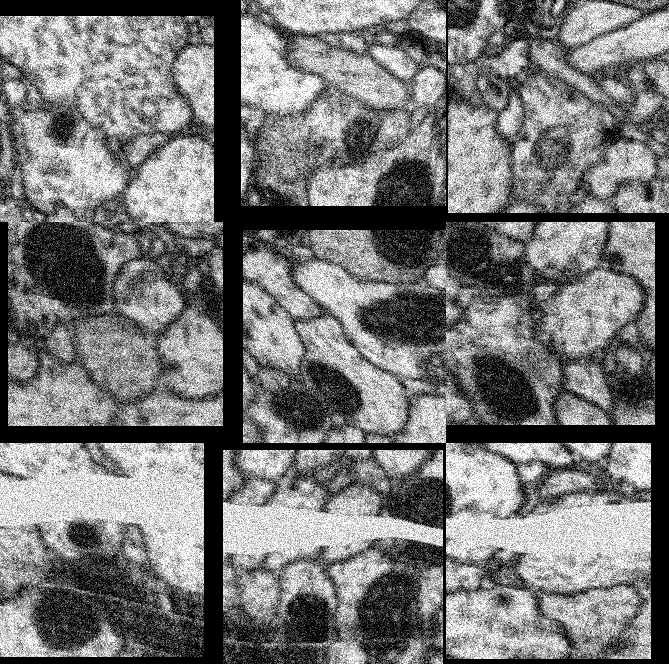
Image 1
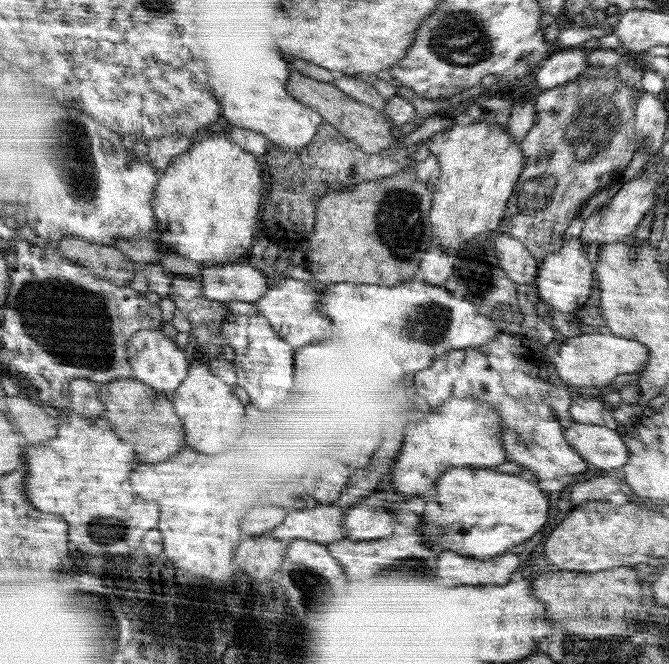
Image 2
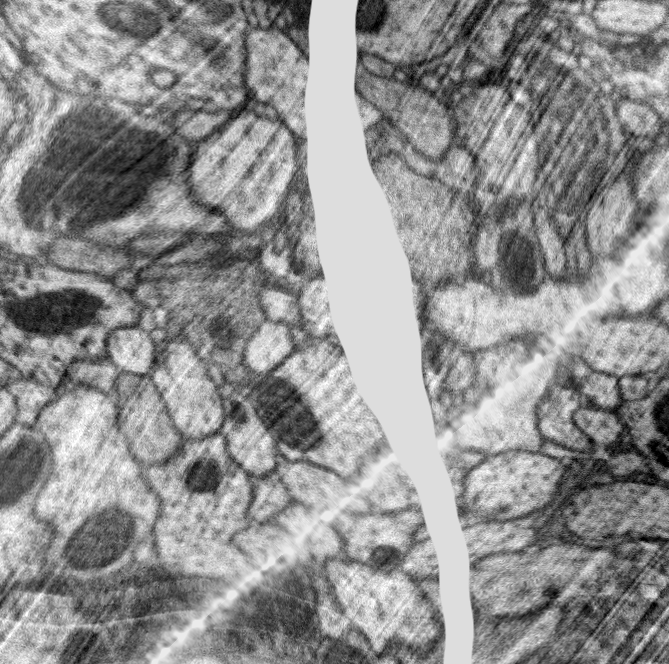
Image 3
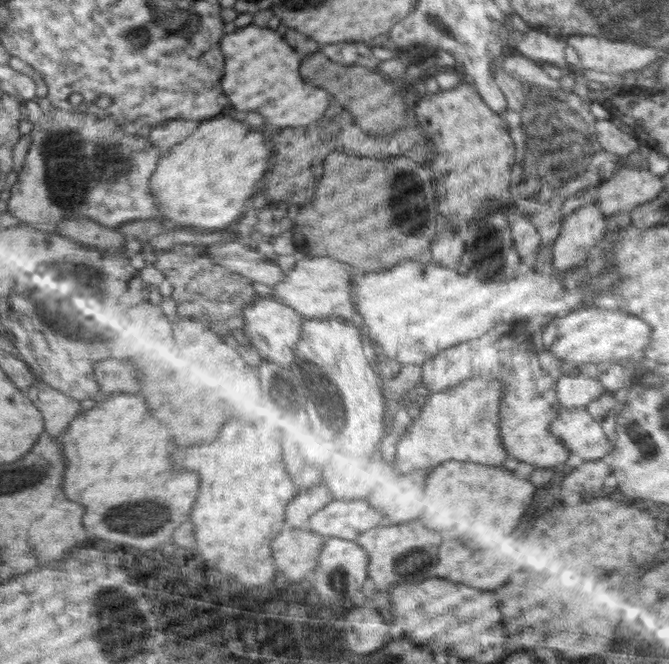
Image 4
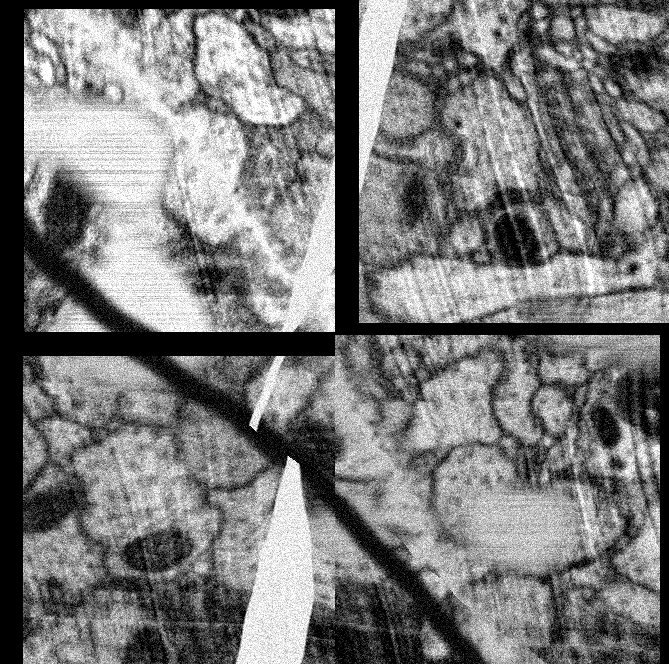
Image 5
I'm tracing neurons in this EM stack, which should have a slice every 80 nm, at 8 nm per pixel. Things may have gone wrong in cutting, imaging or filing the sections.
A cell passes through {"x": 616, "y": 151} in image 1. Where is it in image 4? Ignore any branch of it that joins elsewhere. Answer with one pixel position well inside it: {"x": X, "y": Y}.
{"x": 628, "y": 190}

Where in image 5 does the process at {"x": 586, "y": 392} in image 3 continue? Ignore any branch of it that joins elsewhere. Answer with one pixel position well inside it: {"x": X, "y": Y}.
{"x": 567, "y": 368}

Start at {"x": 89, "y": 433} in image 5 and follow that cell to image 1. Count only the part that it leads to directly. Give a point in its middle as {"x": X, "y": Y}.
{"x": 18, "y": 363}

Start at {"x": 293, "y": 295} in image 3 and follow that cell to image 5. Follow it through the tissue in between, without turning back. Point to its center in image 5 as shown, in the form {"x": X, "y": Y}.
{"x": 276, "y": 310}

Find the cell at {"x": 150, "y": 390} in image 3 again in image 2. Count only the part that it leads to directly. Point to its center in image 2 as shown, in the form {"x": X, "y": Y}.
{"x": 146, "y": 419}

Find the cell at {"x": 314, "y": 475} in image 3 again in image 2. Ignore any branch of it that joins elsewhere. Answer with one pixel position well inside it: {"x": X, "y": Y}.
{"x": 325, "y": 480}

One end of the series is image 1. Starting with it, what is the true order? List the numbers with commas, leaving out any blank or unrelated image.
1, 2, 4, 5, 3

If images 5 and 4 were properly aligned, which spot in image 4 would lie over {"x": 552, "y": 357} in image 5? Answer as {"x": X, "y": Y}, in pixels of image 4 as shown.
{"x": 568, "y": 373}

